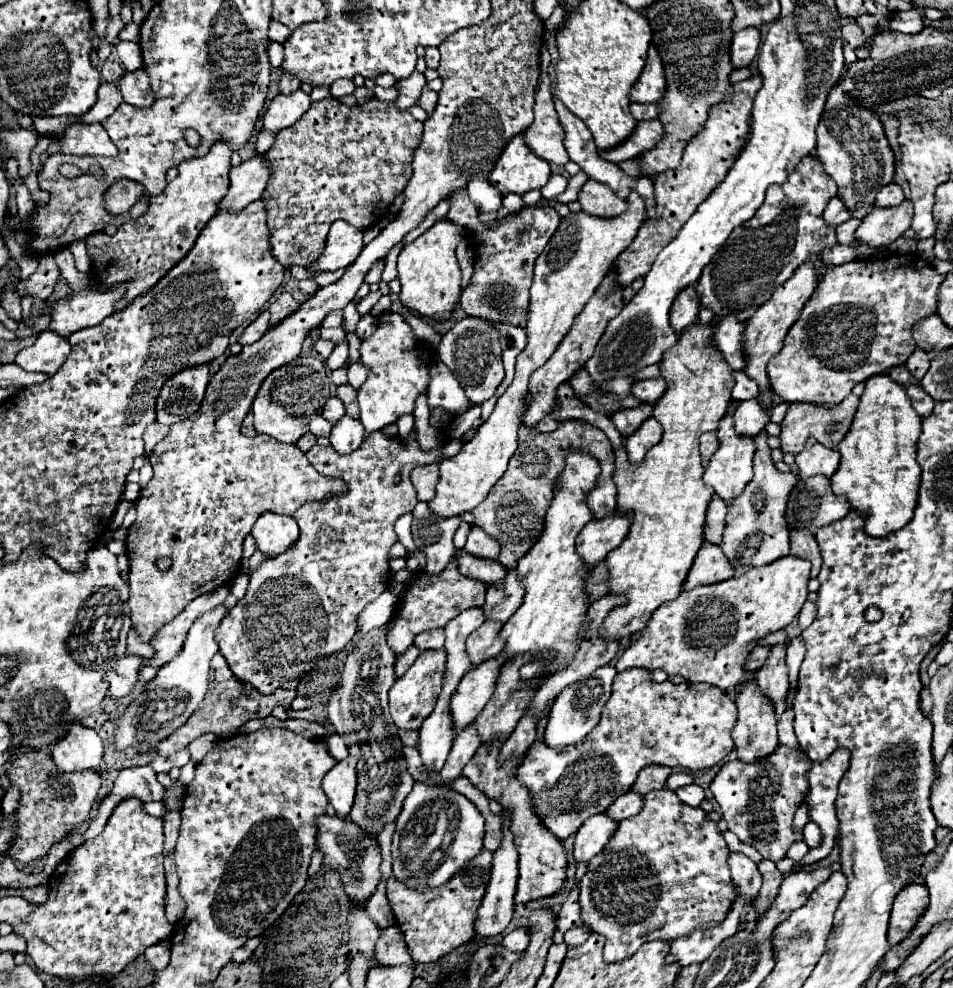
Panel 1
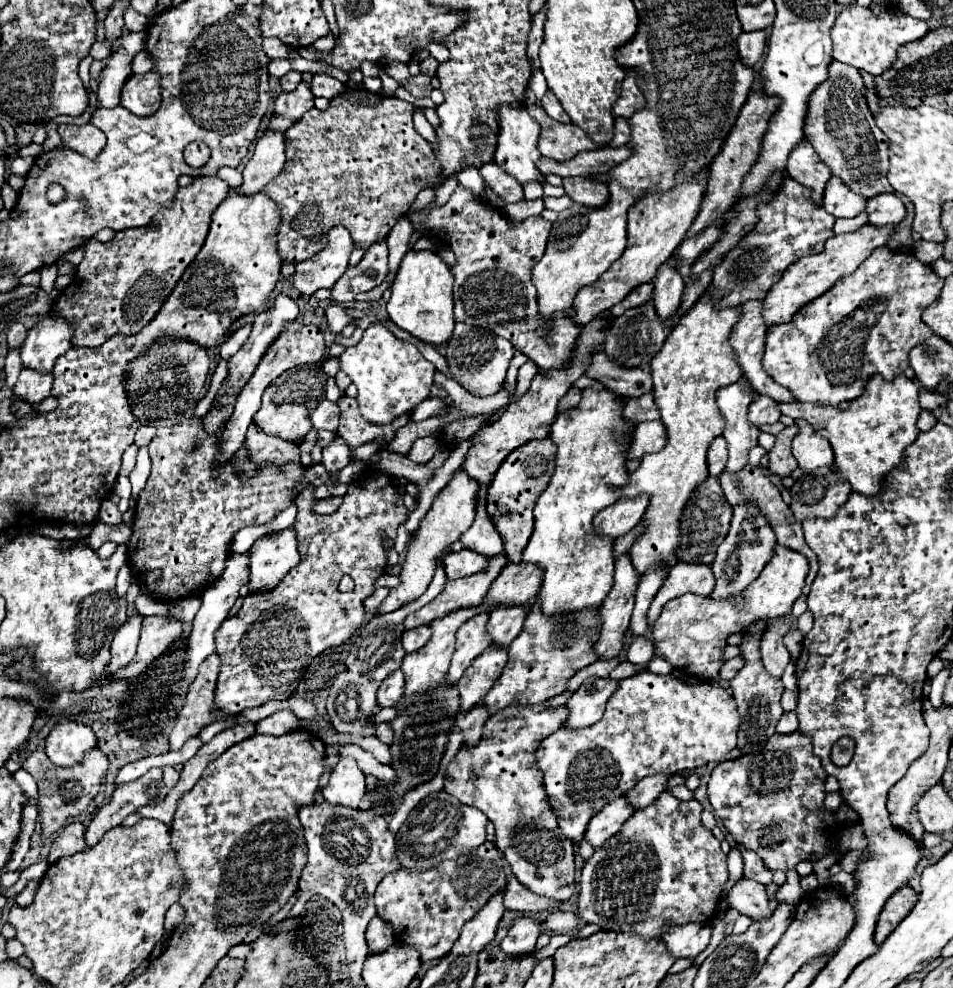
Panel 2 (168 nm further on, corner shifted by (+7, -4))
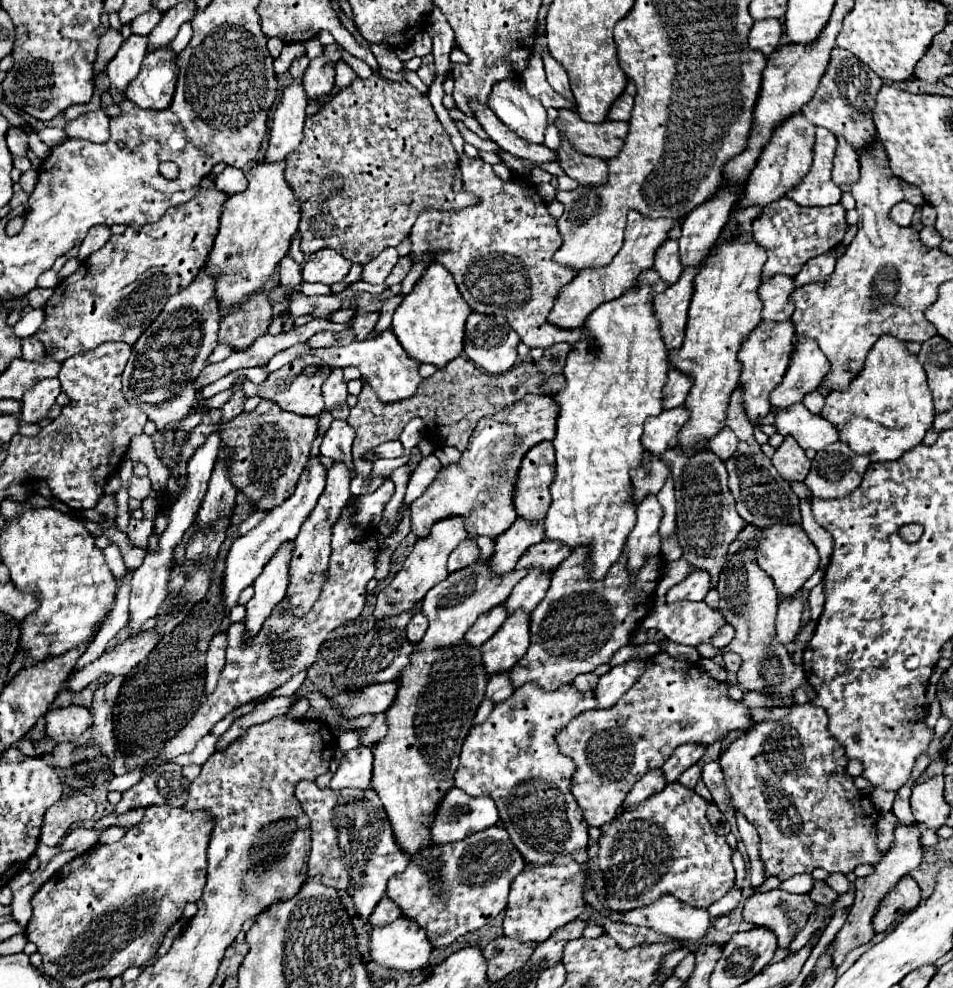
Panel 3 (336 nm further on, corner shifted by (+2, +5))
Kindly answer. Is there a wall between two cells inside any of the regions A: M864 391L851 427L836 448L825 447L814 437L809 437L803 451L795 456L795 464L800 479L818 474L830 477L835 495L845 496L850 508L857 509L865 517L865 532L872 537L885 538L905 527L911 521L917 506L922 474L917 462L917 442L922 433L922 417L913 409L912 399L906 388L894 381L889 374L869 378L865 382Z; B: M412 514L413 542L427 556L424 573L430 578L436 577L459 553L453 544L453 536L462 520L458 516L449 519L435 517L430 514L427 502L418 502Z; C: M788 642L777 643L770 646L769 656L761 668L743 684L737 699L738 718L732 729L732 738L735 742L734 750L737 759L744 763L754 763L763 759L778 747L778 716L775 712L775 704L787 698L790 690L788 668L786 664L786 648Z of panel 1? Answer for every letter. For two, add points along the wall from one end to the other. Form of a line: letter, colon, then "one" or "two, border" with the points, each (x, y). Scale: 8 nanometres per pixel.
A: two, border (836, 447), (839, 454), (839, 462), (838, 467), (830, 477)
B: one
C: two, border (754, 675), (756, 685), (774, 704)

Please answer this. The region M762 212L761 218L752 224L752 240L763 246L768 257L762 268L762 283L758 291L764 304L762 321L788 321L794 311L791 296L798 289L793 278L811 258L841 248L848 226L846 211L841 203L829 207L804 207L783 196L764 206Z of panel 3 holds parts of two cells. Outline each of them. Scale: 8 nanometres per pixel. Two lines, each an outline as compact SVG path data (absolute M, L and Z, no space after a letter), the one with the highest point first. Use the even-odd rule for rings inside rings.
M783 196L764 206L762 212L761 218L752 224L752 240L763 246L768 257L762 268L762 281L778 274L794 278L811 258L841 248L848 226L841 203L829 207L804 207Z
M778 274L762 281L758 294L764 307L762 310L762 321L788 321L794 311L791 296L795 289L794 279L784 274Z

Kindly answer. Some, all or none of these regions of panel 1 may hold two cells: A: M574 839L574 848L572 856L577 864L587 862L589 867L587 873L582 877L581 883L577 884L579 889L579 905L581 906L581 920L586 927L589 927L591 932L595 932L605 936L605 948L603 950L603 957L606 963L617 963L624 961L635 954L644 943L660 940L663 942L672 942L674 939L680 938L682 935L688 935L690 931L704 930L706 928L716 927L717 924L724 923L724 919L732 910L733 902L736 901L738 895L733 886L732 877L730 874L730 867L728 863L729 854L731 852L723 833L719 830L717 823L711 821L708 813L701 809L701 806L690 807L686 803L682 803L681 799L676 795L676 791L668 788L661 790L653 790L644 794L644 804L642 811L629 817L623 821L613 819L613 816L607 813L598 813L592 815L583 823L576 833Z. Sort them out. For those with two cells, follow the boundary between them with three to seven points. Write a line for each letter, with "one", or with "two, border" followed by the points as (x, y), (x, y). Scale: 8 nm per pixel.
A: two, border (618, 822), (616, 831), (608, 839), (604, 847), (587, 862)

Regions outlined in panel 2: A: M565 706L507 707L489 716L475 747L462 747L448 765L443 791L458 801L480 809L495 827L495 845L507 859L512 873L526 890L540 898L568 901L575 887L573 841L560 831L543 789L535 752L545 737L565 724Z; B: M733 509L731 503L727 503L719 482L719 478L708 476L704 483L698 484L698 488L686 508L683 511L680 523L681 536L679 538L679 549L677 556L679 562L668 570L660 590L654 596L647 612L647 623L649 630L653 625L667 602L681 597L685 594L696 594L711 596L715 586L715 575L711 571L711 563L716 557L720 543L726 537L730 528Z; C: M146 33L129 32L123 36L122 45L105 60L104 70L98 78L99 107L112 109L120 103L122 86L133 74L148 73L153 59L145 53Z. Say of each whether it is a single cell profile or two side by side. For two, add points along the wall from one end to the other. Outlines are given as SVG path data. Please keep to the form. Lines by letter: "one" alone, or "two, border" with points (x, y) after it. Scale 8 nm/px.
A: one
B: two, border (679, 562), (703, 562), (710, 564)
C: two, border (144, 50), (141, 50), (131, 61), (130, 67), (133, 73)

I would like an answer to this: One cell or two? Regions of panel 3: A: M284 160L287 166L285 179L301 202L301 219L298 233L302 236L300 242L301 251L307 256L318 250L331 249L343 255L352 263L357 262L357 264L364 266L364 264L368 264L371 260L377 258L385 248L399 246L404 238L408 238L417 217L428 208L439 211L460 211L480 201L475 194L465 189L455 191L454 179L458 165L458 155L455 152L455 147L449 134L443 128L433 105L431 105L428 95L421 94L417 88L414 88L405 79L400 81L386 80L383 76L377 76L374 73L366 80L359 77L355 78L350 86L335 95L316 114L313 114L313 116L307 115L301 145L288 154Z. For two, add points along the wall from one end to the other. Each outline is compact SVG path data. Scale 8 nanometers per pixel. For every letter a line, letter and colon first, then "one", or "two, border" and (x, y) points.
A: one

